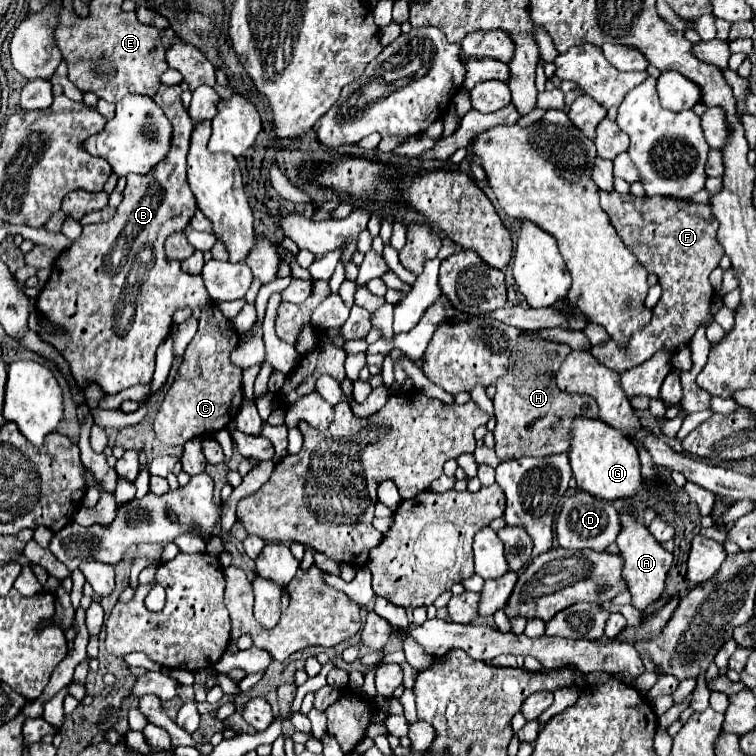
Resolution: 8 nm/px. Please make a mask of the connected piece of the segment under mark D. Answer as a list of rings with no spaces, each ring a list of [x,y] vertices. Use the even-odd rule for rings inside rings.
[[[577,492],[569,498],[563,500],[559,518],[555,522],[555,534],[557,534],[557,542],[561,548],[569,548],[569,550],[581,550],[581,548],[593,548],[597,552],[607,550],[609,544],[615,542],[617,534],[619,534],[619,514],[617,510],[591,494],[585,492]]]

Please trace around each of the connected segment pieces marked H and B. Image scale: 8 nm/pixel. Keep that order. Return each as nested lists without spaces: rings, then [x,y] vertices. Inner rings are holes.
[[[525,334],[511,354],[509,372],[495,382],[497,394],[495,418],[495,452],[501,460],[515,460],[517,456],[551,456],[569,450],[569,430],[575,416],[587,414],[597,418],[597,402],[587,394],[569,394],[559,390],[555,374],[569,354],[569,346],[553,342],[553,346],[533,346],[533,334]]]
[[[163,84],[159,92],[153,96],[155,104],[161,106],[167,118],[173,124],[173,138],[167,156],[155,164],[147,174],[127,174],[127,186],[123,190],[123,200],[117,206],[115,216],[103,224],[83,226],[83,234],[79,240],[71,244],[65,252],[61,252],[53,264],[51,278],[39,294],[37,312],[49,318],[53,324],[65,330],[61,336],[39,334],[43,340],[51,342],[59,352],[67,358],[71,366],[71,374],[79,382],[81,388],[87,386],[89,380],[99,382],[107,394],[117,394],[135,384],[147,384],[155,370],[155,350],[169,336],[173,326],[173,314],[179,308],[203,308],[211,302],[207,288],[201,276],[191,276],[181,272],[181,264],[175,260],[167,260],[165,256],[165,240],[173,232],[183,232],[195,210],[197,202],[191,194],[187,182],[187,152],[189,140],[195,122],[189,118],[187,108],[181,104],[181,88]],[[135,260],[135,280],[129,278]]]

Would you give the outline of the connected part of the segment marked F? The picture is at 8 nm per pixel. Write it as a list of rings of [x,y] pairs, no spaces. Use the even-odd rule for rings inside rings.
[[[599,190],[601,196],[601,206],[609,214],[611,224],[615,230],[621,234],[623,242],[627,248],[637,256],[637,260],[649,270],[659,276],[659,284],[663,288],[663,296],[659,298],[657,306],[653,308],[653,318],[649,326],[645,326],[641,332],[631,336],[631,342],[627,348],[617,346],[613,340],[601,346],[593,346],[595,358],[603,362],[605,366],[611,366],[617,372],[629,370],[631,366],[637,366],[645,360],[649,360],[657,350],[661,348],[671,348],[675,350],[679,342],[689,342],[695,330],[709,318],[709,308],[713,300],[713,288],[709,284],[709,274],[719,266],[721,256],[725,254],[723,248],[719,248],[717,242],[717,226],[719,222],[715,220],[711,206],[709,204],[697,204],[697,202],[685,202],[685,200],[675,200],[675,198],[665,198],[665,196],[643,196],[637,198],[633,194],[619,194],[619,192],[603,192]]]

